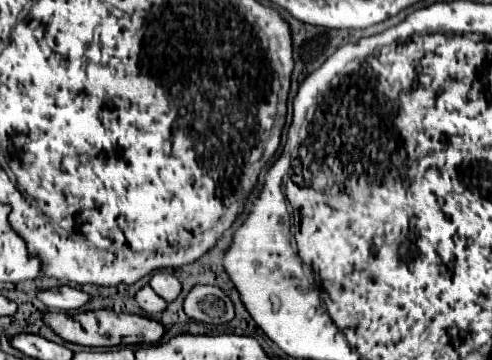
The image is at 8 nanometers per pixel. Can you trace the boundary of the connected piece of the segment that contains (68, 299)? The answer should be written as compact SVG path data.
M61 285L55 289L47 289L47 291L39 291L37 297L49 307L49 309L59 309L59 311L73 311L83 307L85 303L91 301L91 297L75 287L69 285Z

